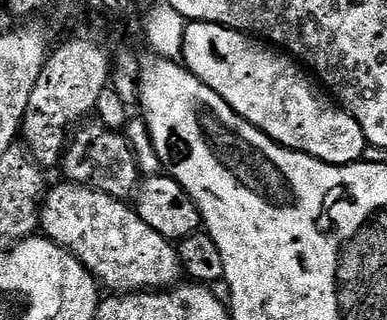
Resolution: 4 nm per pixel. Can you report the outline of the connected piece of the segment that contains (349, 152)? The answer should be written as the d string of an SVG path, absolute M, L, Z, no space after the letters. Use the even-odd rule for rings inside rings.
M190 21L187 22L184 33L181 62L196 78L204 81L208 89L224 97L224 101L228 101L228 105L236 114L244 117L252 125L256 125L256 129L272 137L272 141L276 141L281 147L302 151L306 155L311 155L313 159L337 167L359 162L365 156L362 154L368 151L364 129L360 129L358 122L347 111L342 110L333 98L325 94L318 95L319 88L315 80L289 54L267 45L261 38L245 31L234 31L219 23Z

